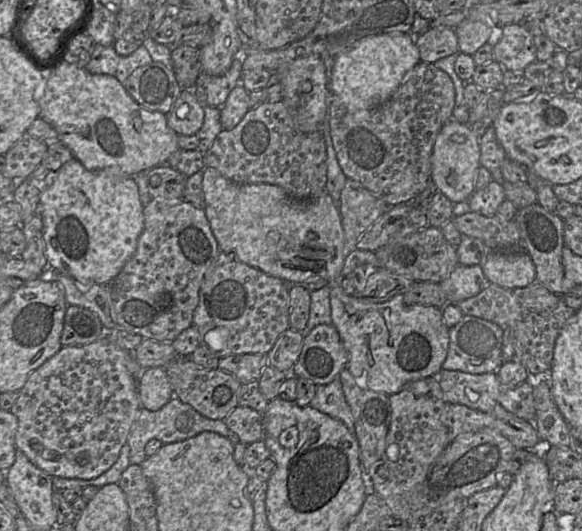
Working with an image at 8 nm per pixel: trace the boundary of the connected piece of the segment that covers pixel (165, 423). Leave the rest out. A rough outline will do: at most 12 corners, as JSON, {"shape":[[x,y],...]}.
{"shape":[[176,396],[157,411],[142,407],[127,439],[130,464],[151,439],[170,444],[204,431],[239,438]]}

